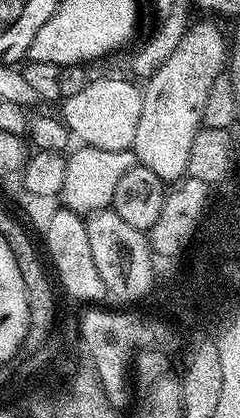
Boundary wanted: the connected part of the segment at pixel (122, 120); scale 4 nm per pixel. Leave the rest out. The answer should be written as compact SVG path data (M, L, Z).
M113 77L92 78L82 92L64 98L61 118L68 125L70 134L84 146L104 150L130 150L135 130L142 113L142 90L125 79Z

